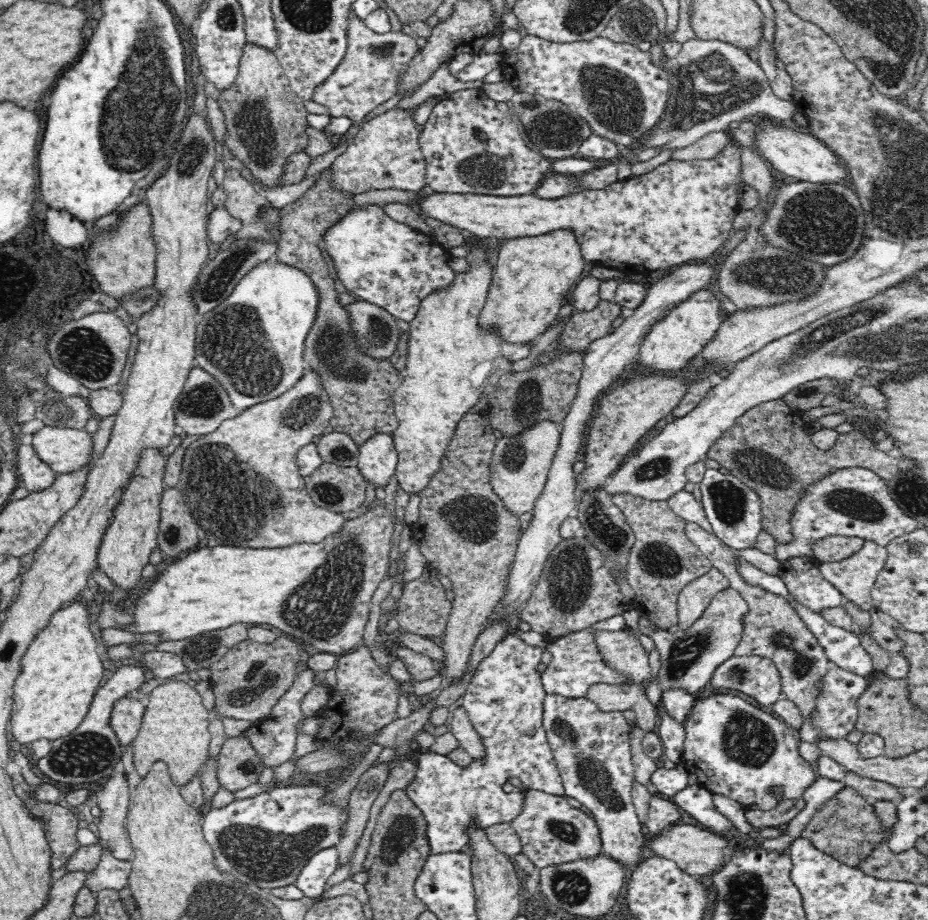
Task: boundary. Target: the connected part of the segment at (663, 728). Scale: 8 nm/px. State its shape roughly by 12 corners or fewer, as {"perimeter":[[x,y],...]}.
{"perimeter":[[657,706],[658,735],[668,765],[683,764],[684,723]]}

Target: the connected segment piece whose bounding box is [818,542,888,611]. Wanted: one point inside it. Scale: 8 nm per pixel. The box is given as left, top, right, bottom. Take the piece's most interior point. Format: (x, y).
(855, 578)

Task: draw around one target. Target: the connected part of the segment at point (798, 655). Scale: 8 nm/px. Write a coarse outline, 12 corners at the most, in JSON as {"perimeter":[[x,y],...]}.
{"perimeter":[[698,524],[687,538],[748,603],[735,656],[768,658],[784,698],[810,716],[829,659],[789,602],[748,585],[781,563],[735,550]]}

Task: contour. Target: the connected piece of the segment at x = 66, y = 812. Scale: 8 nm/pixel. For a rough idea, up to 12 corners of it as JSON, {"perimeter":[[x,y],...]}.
{"perimeter":[[21,773],[15,794],[38,819],[52,849],[50,872],[80,847],[79,817],[63,803],[36,801]]}

